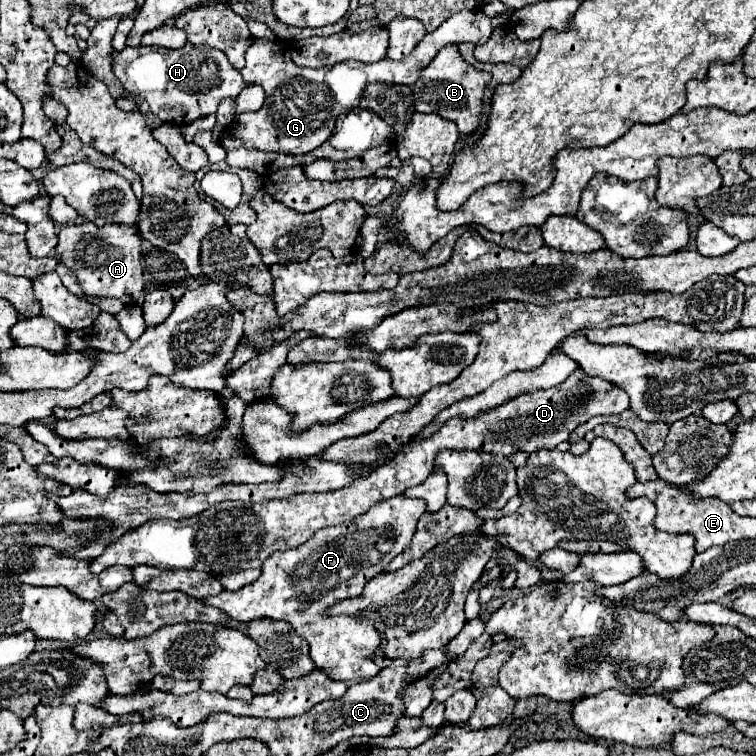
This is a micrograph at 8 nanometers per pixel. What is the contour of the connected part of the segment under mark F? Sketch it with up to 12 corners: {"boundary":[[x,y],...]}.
{"boundary":[[406,496],[272,554],[222,590],[236,622],[280,618],[330,678],[374,678],[380,634],[362,594],[412,540],[426,502]]}

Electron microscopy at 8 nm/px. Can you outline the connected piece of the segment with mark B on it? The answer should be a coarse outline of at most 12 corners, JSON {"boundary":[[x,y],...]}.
{"boundary":[[444,46],[414,84],[418,112],[476,130],[488,72]]}

